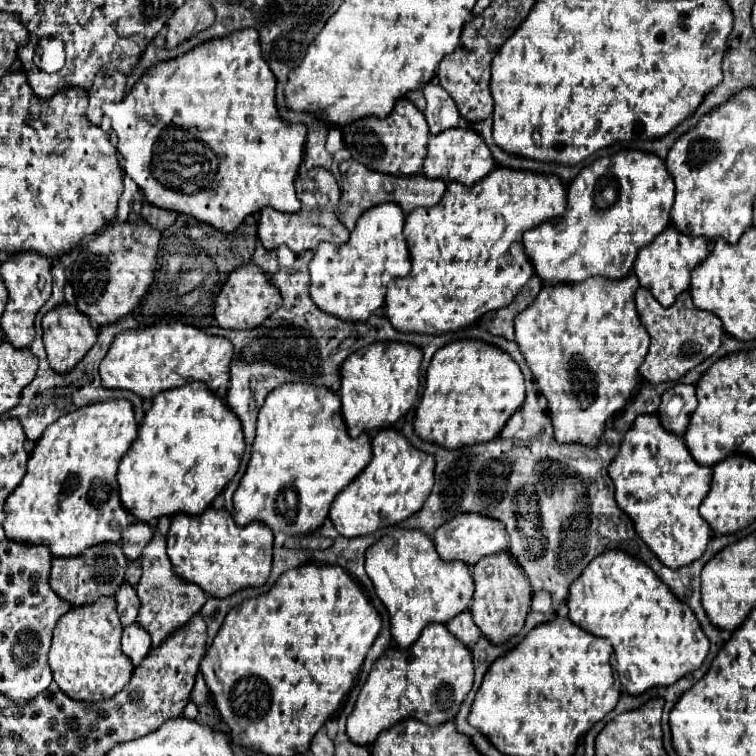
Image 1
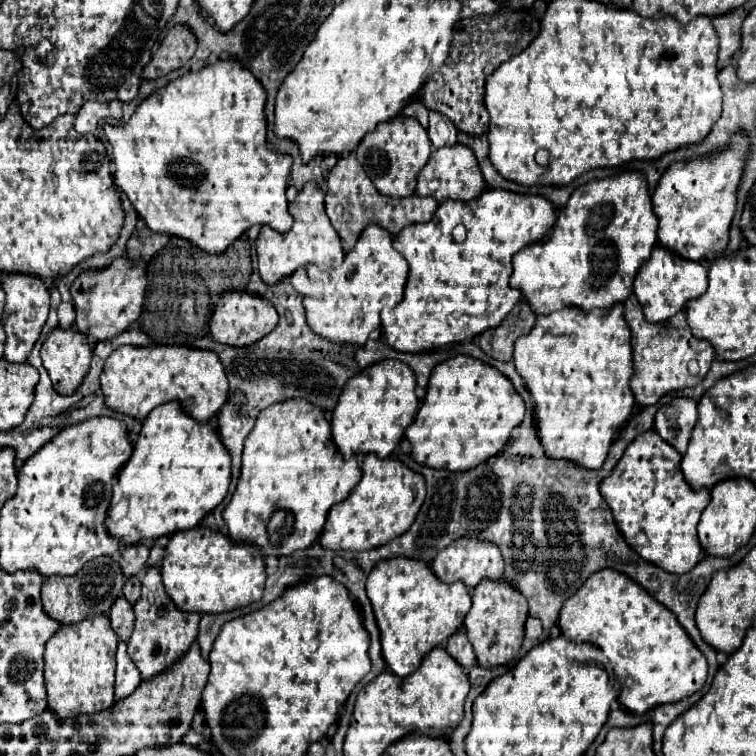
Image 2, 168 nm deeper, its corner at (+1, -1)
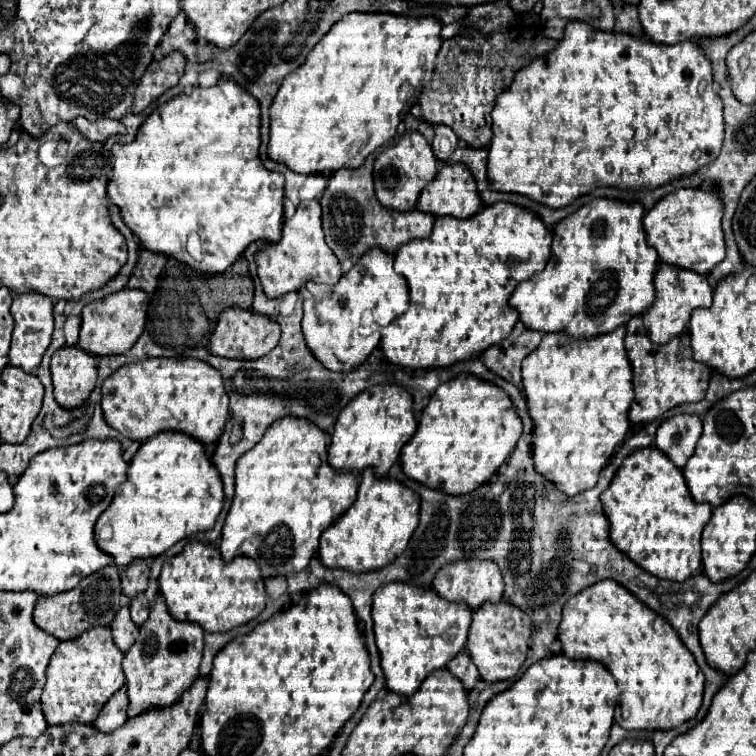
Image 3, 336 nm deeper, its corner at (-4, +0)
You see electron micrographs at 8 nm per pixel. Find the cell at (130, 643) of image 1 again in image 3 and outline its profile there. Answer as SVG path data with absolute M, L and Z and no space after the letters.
M124 685L122 689L118 689L110 699L108 703L104 705L104 709L100 711L98 719L94 721L94 725L108 733L108 731L114 731L116 727L120 727L126 719L128 719L128 687Z

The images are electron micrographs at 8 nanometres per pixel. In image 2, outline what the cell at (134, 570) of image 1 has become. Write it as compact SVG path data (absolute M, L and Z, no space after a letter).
M133 576L133 578L129 578L129 580L125 582L125 586L123 586L123 596L125 596L131 604L135 604L135 602L139 600L139 596L141 596L141 580L139 580L139 576Z

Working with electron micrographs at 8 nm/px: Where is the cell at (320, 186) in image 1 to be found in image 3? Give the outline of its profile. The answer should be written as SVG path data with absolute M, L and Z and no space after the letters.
M314 199L308 205L300 205L294 217L284 221L282 239L278 243L268 243L262 251L256 253L258 277L262 289L268 297L286 295L288 291L298 291L306 281L318 283L336 283L342 277L342 267L334 251L328 247L322 231L322 207Z

